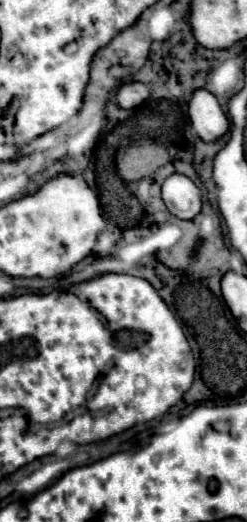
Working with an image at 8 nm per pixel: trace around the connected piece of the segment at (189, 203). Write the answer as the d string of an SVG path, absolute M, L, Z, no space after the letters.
M171 174L165 182L163 182L163 202L167 206L167 210L181 218L181 220L191 220L201 212L201 190L199 186L183 176L183 174Z

